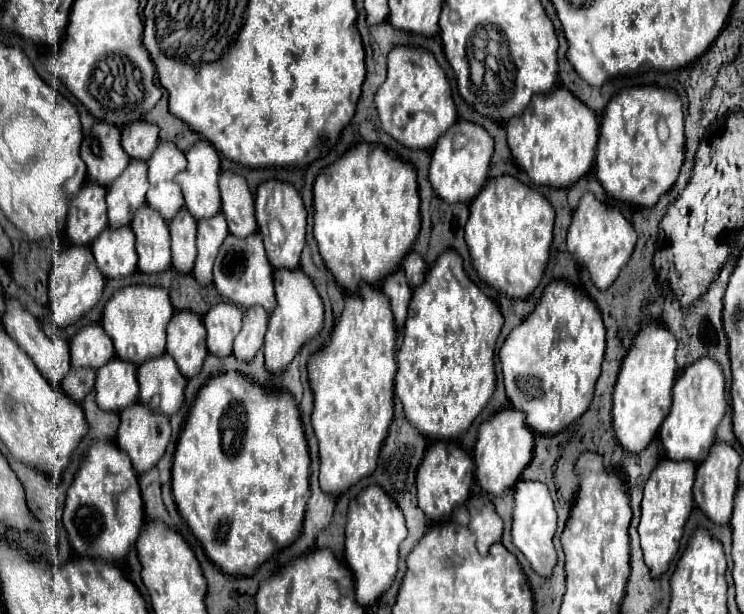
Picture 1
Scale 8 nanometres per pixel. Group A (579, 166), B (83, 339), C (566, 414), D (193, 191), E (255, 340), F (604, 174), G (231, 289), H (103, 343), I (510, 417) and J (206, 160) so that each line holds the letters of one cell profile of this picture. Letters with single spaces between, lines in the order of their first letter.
A
B H
C
D J
E
F
G
I

